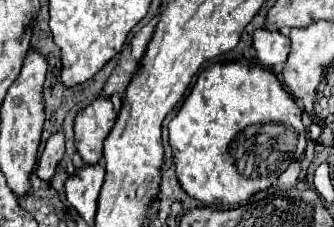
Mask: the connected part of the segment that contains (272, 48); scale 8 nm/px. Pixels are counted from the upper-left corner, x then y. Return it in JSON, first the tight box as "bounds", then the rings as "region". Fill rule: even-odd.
{"bounds":[254,30,290,68],"region":[[[256,30],[254,32],[254,48],[256,58],[264,68],[272,68],[276,64],[282,64],[290,52],[290,40],[280,34],[278,30]]]}

